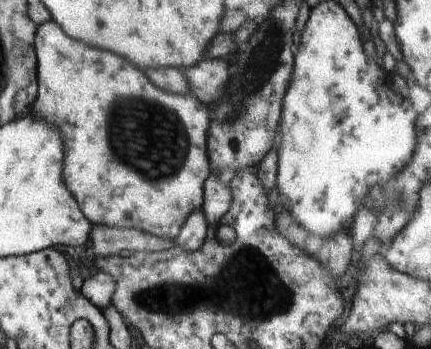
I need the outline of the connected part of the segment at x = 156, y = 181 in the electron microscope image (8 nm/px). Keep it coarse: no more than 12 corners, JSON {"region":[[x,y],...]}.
{"region":[[39,26],[38,118],[94,223],[175,240],[210,110]]}

